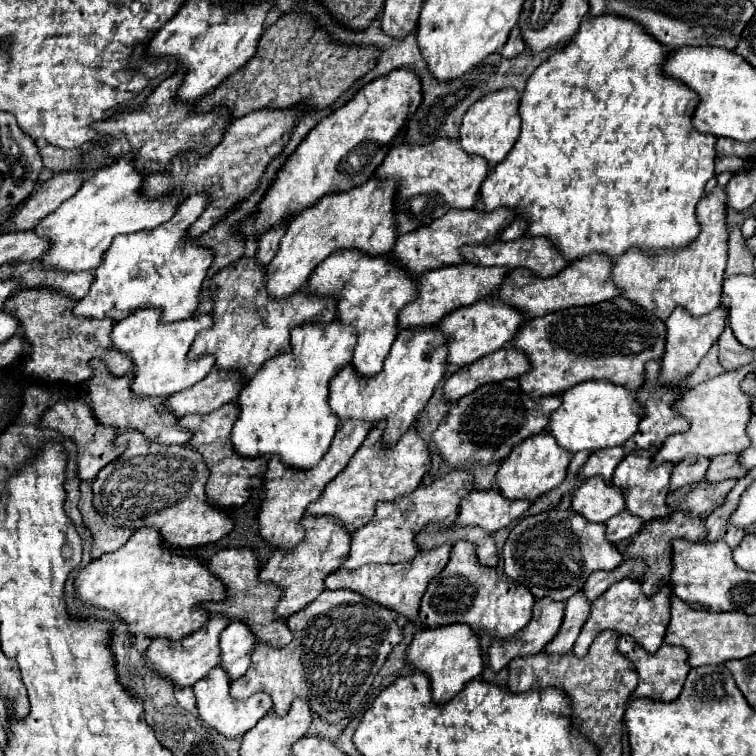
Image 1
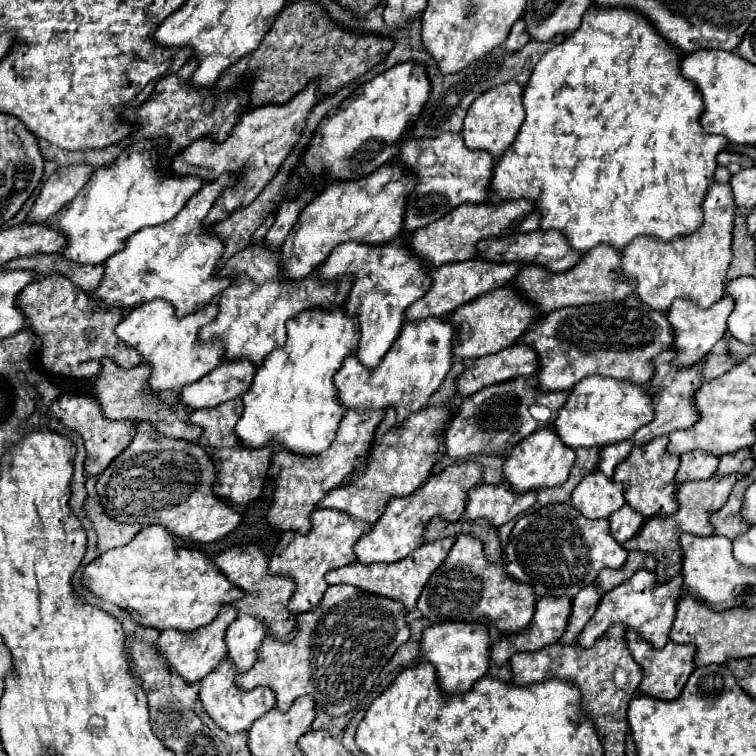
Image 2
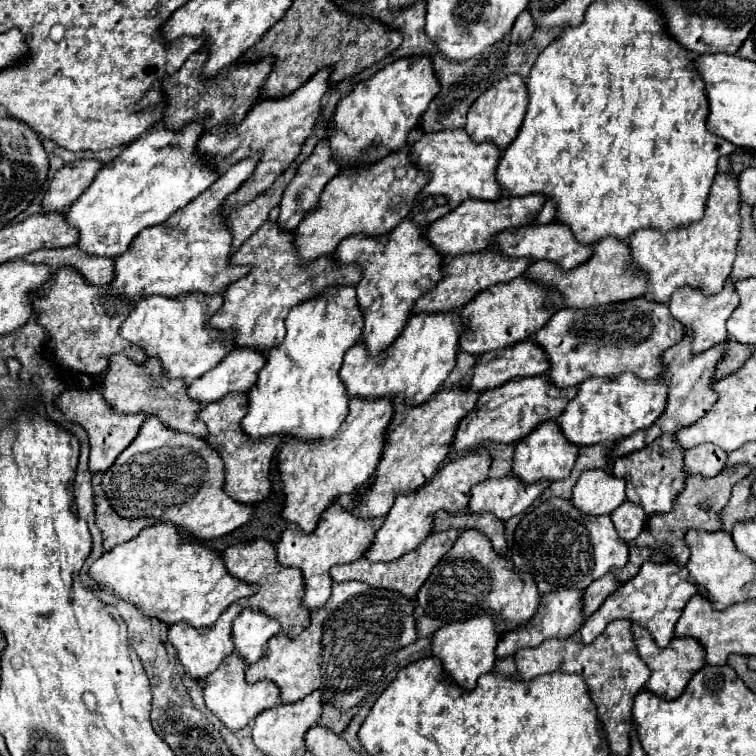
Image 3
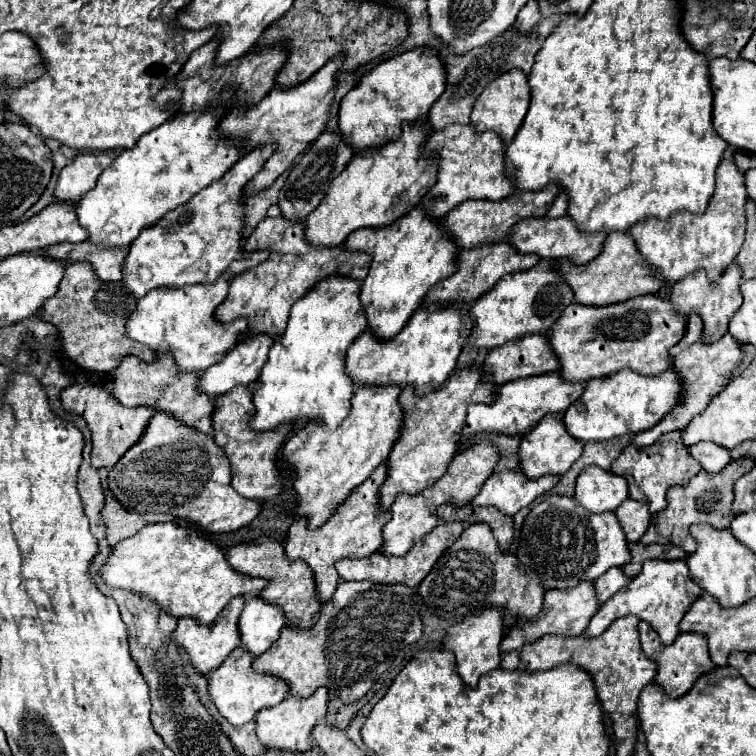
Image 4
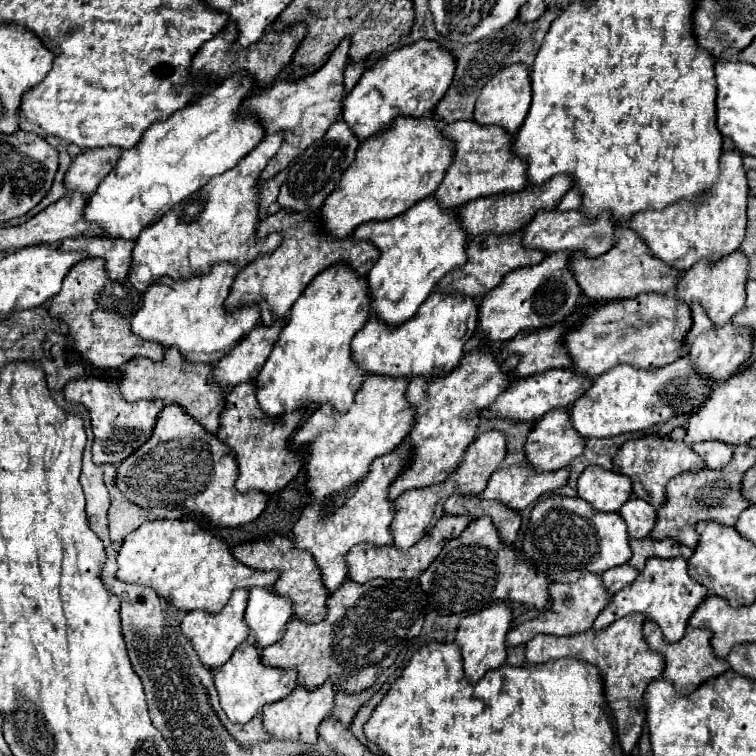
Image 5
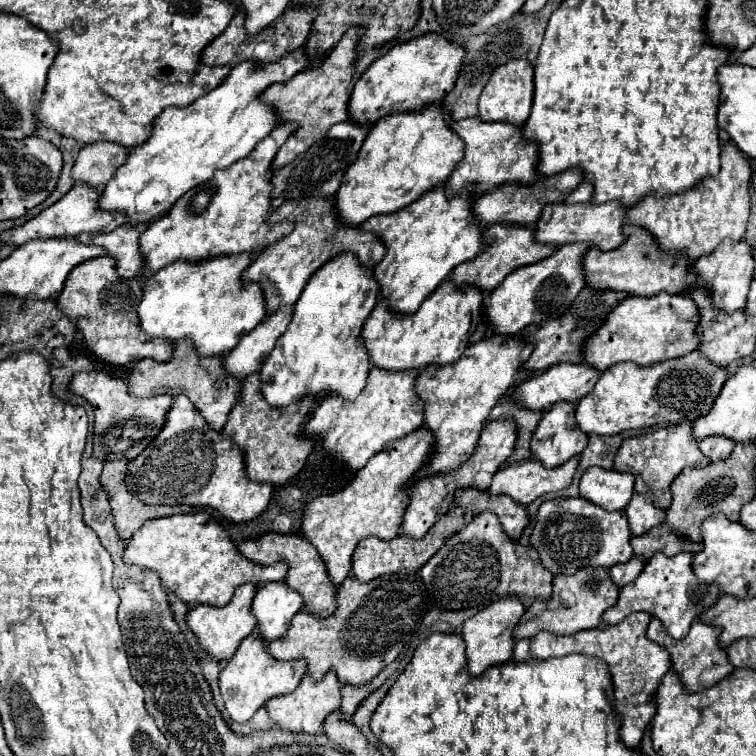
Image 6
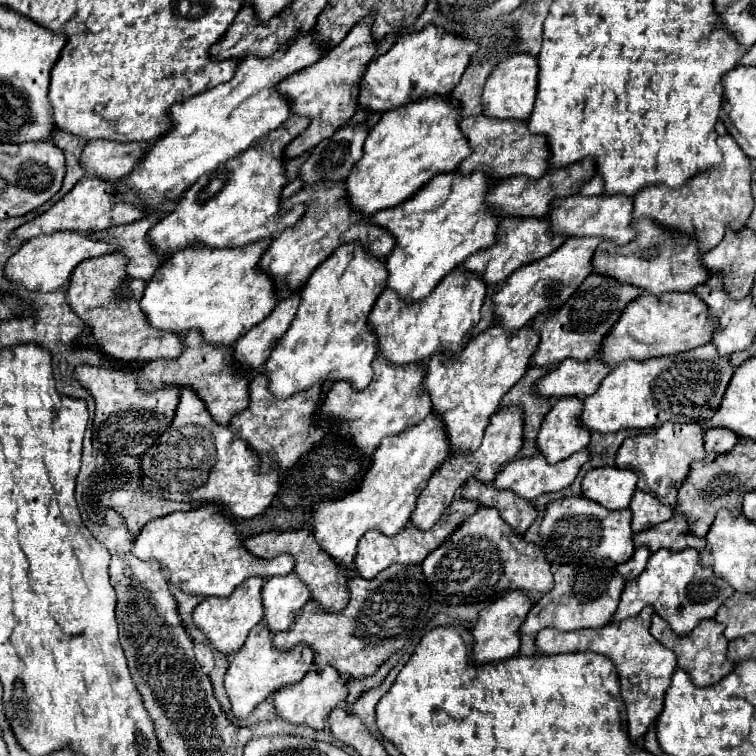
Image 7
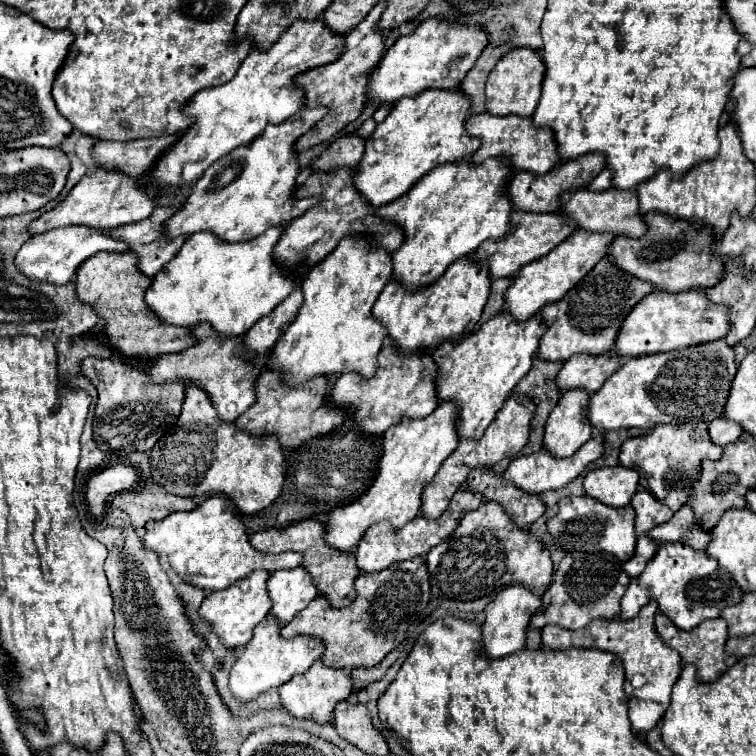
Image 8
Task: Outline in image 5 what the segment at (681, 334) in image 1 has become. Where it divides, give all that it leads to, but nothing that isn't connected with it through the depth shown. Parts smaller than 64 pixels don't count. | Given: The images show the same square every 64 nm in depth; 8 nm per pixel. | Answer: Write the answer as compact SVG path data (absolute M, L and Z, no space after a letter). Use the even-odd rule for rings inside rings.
M736 250L732 256L728 256L728 260L720 260L720 264L716 264L716 268L708 268L708 264L704 264L700 260L700 264L696 264L696 268L684 272L684 276L680 276L678 284L676 284L676 298L684 304L694 304L698 302L706 314L710 316L712 324L716 328L728 324L728 320L744 306L746 300L746 266L744 264L744 256L740 256L740 250Z

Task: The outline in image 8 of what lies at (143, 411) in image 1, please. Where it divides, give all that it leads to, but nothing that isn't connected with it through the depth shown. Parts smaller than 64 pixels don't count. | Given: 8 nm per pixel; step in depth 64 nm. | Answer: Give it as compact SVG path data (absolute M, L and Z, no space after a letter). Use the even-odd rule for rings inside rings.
M208 323L199 324L192 330L192 336L198 340L192 348L180 352L180 354L168 354L154 362L148 378L154 384L164 382L184 382L194 384L202 388L210 400L214 410L218 412L220 420L234 422L240 414L244 414L256 400L254 394L254 380L260 374L260 370L266 366L266 358L246 358L242 356L242 338L232 340L231 338L220 337L212 330Z

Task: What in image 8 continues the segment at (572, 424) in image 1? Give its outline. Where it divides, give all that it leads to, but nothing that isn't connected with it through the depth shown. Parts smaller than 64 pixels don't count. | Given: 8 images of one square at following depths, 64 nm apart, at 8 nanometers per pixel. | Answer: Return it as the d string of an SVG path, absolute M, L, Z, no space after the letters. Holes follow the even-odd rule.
M724 340L706 342L688 350L674 350L664 354L652 354L652 356L640 356L640 358L626 358L622 366L604 382L604 386L590 396L588 402L588 420L590 424L604 432L604 430L620 430L620 428L654 428L660 422L712 422L720 418L730 384L736 374L736 362L734 362L734 350L724 348Z

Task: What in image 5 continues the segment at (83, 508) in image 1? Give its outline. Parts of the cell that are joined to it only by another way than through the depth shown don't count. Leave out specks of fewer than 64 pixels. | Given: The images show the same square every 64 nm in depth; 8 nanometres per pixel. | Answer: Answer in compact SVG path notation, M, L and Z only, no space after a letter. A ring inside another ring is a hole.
M104 474L104 482L106 488L110 490L110 508L108 508L108 528L110 528L110 540L114 544L120 544L130 532L134 532L138 526L142 526L148 520L156 520L156 518L172 518L172 516L180 516L180 512L142 512L142 508L136 508L136 504L128 504L128 500L124 500L124 496L120 496L120 490L116 488L116 484L112 484L112 480L116 478L114 474Z

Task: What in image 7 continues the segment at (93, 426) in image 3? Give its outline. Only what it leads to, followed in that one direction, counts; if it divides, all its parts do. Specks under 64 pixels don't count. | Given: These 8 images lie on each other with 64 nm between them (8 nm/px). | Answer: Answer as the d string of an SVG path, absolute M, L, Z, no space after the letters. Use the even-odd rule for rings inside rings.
M78 366L74 378L82 388L86 388L96 402L96 418L94 418L94 448L106 458L116 456L140 456L144 454L156 436L160 436L168 424L172 422L176 404L178 404L178 388L162 388L156 392L140 392L136 384L136 376L132 372L122 372L116 368L102 366Z

